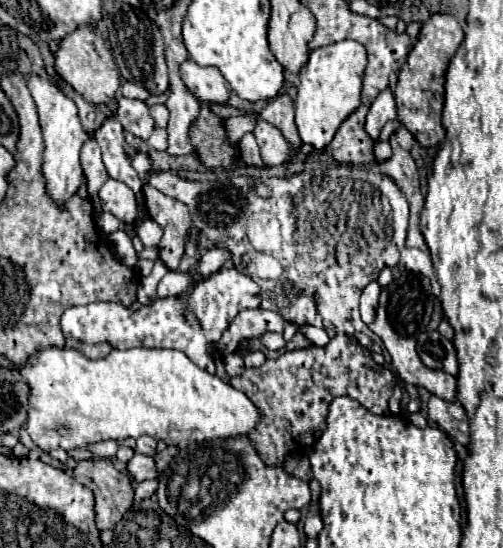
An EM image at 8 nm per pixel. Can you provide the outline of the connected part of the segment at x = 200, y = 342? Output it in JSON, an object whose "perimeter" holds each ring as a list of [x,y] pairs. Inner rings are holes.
{"perimeter":[[[224,268],[224,270],[218,270],[216,274],[212,274],[206,282],[200,282],[194,286],[194,292],[192,296],[180,300],[180,298],[166,298],[166,300],[156,300],[152,306],[142,306],[140,310],[130,310],[122,304],[116,304],[116,302],[94,302],[94,304],[88,304],[88,306],[74,306],[74,308],[68,308],[64,314],[62,314],[62,332],[66,336],[72,336],[76,340],[82,340],[82,342],[110,342],[114,348],[120,348],[120,350],[126,350],[126,348],[170,348],[170,350],[180,350],[184,352],[198,368],[214,374],[216,368],[214,368],[214,360],[210,358],[208,354],[208,348],[210,346],[216,346],[216,340],[220,338],[222,330],[224,330],[224,324],[220,322],[226,322],[226,328],[228,324],[234,320],[234,316],[246,308],[258,308],[260,306],[260,288],[258,284],[240,274],[236,268]]]}

